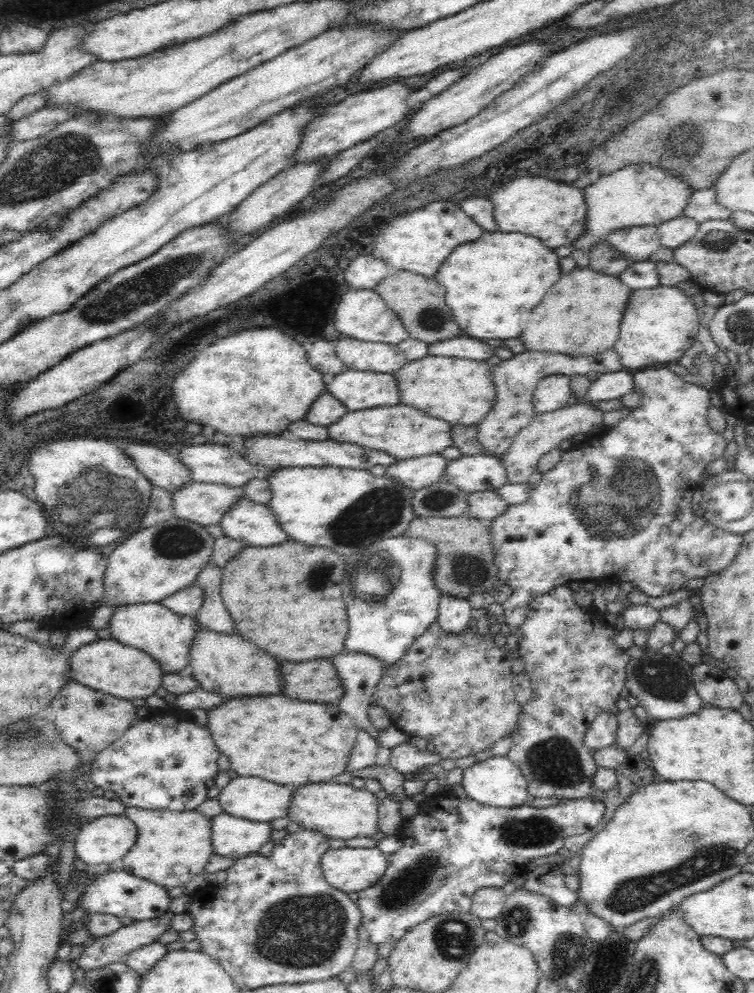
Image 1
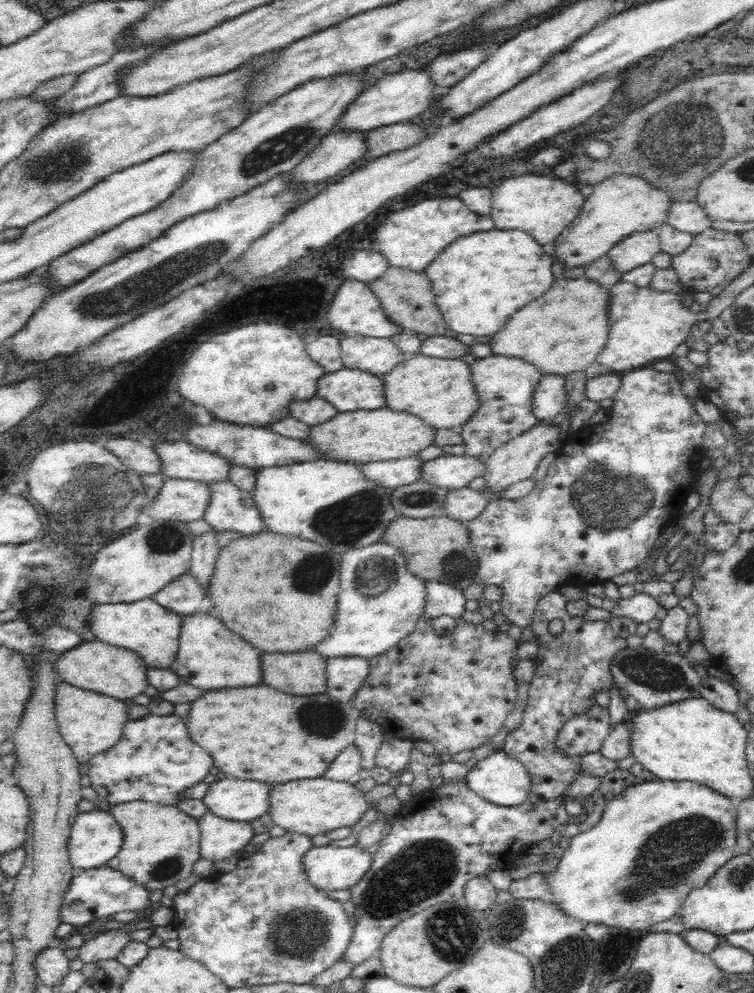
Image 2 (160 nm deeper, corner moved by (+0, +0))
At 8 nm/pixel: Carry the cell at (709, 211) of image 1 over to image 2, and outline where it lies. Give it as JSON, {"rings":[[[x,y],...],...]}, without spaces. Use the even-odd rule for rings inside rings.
{"rings":[[[696,201],[673,202],[668,210],[668,218],[664,223],[674,227],[677,231],[700,234],[710,227],[712,220],[704,215],[700,205]]]}

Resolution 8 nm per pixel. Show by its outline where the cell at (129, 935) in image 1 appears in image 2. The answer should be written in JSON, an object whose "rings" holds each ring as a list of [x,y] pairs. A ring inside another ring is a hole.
{"rings":[[[114,929],[105,934],[100,934],[98,931],[97,936],[83,942],[77,958],[84,964],[116,959],[120,948],[124,948],[130,941],[130,937],[124,929]]]}

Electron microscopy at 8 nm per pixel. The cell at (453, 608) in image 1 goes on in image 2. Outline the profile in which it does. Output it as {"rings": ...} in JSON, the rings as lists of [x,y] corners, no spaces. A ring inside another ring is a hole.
{"rings":[[[426,580],[424,587],[426,587],[426,596],[424,596],[424,614],[426,617],[433,620],[448,615],[456,619],[465,612],[466,598],[464,598],[462,589],[438,580]]]}

